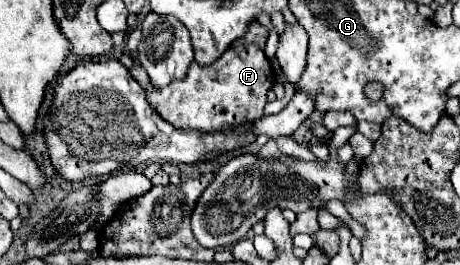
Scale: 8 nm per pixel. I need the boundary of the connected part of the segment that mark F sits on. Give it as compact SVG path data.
M252 22L242 38L238 38L212 66L200 66L196 60L190 64L186 76L182 80L174 80L168 86L150 86L146 90L146 100L154 108L154 112L172 124L178 130L198 130L204 134L222 132L222 144L210 152L204 162L214 162L224 154L246 148L254 142L254 134L238 134L246 122L256 122L264 116L266 92L274 86L276 76L264 54L268 38L268 28L260 22Z

